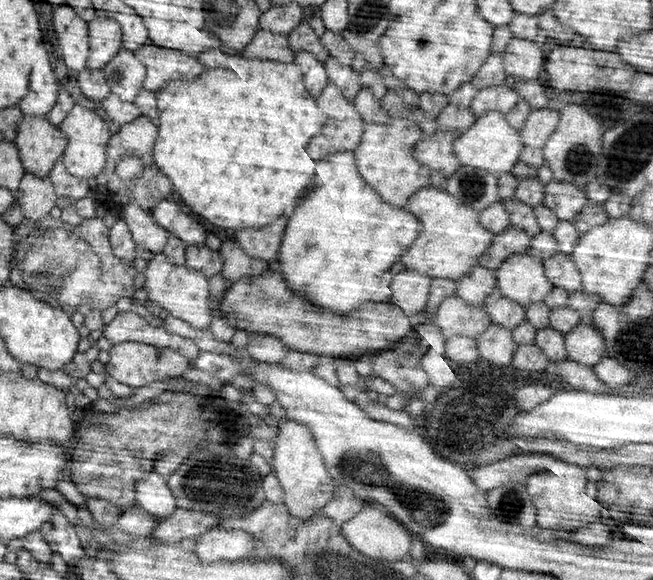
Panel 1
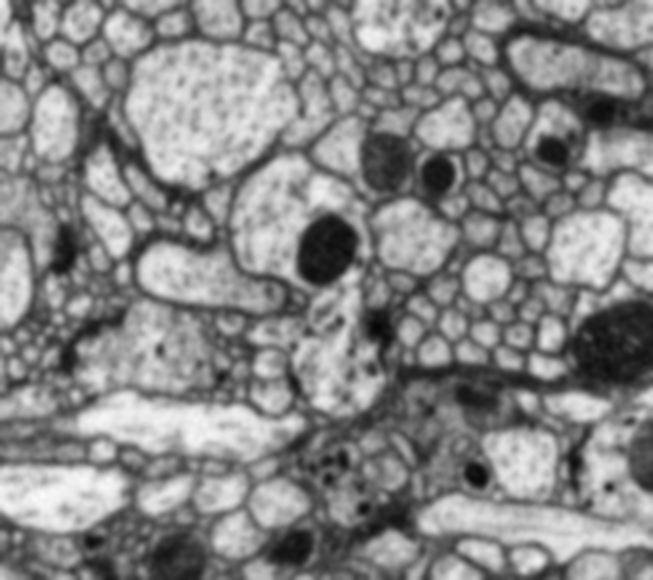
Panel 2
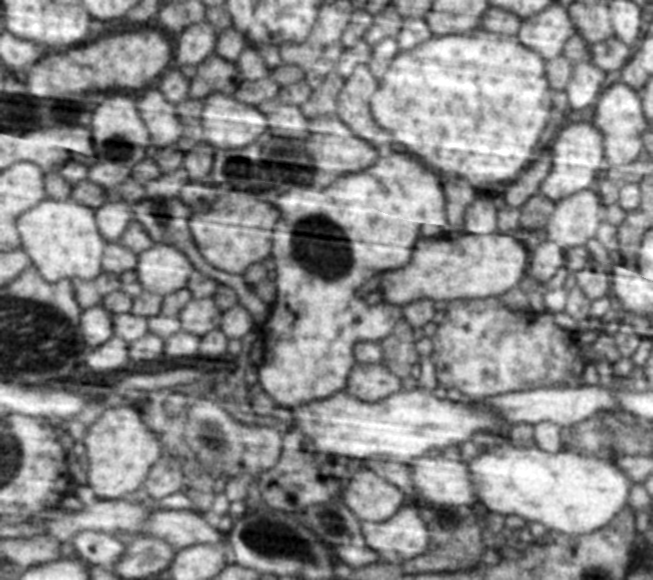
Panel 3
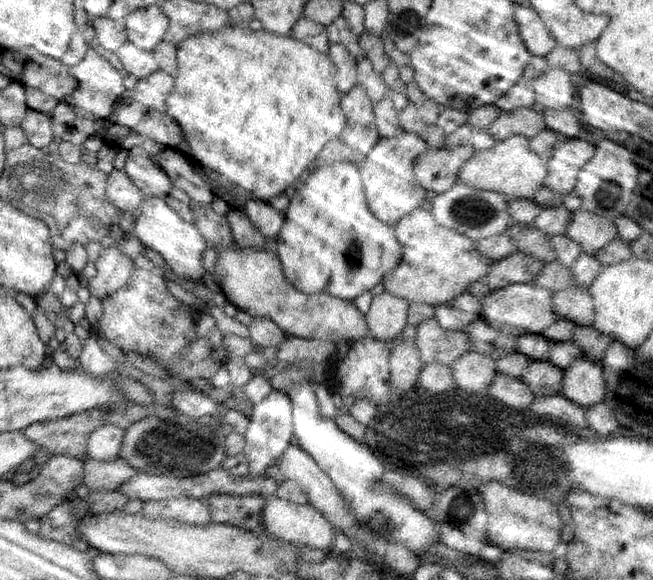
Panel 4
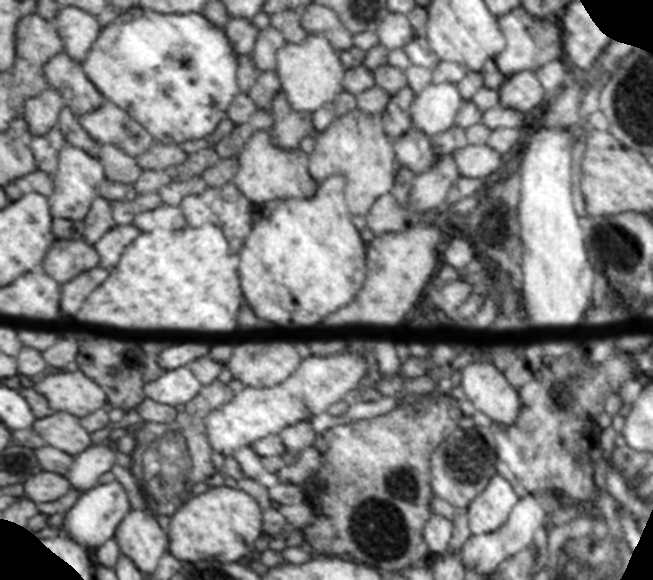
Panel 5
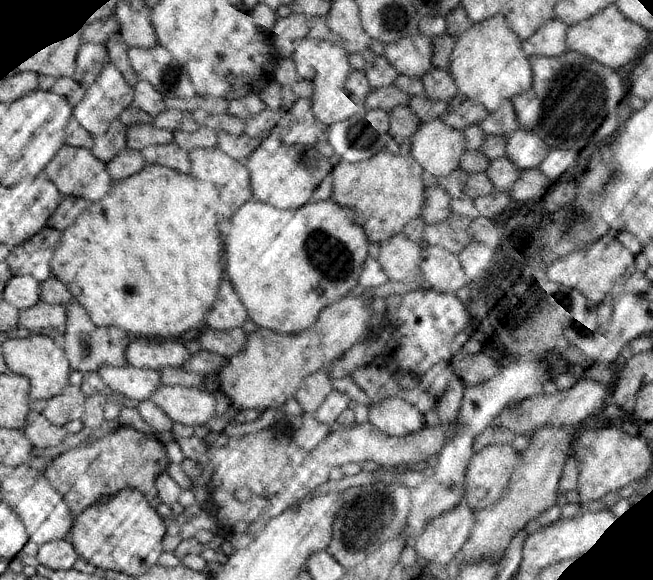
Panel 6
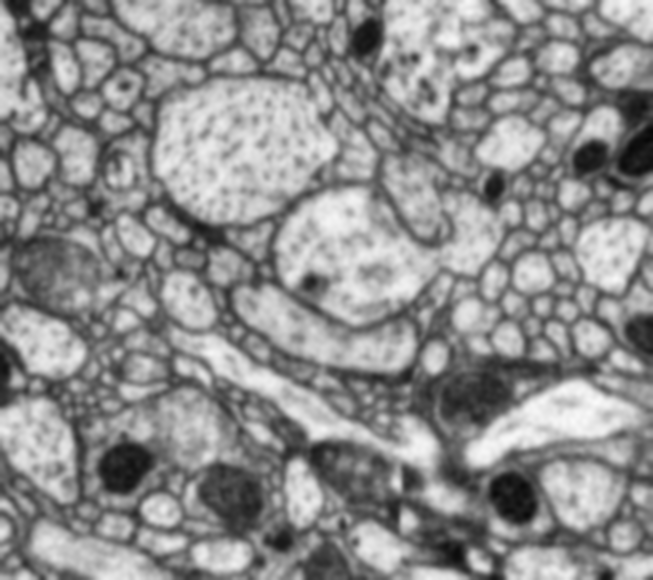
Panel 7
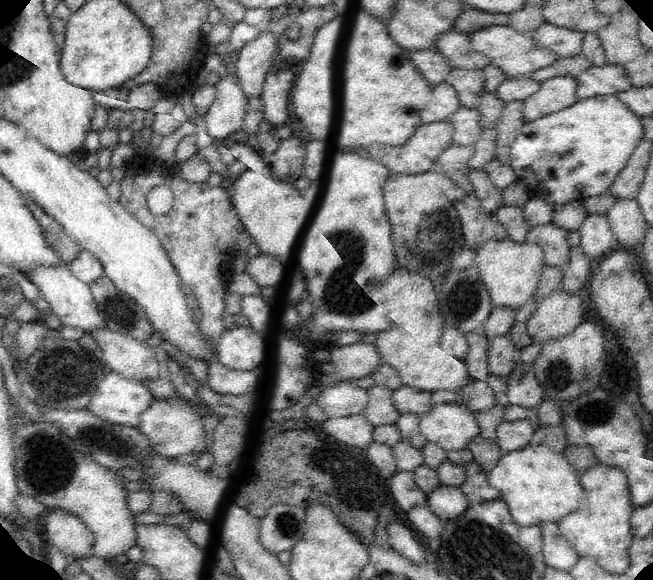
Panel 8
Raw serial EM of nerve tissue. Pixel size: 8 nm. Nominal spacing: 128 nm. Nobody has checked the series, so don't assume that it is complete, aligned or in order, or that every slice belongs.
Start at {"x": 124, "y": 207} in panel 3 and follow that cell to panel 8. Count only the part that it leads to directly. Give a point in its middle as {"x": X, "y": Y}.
{"x": 512, "y": 436}

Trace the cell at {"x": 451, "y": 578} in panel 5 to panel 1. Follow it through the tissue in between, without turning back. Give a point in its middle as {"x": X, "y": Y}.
{"x": 184, "y": 524}

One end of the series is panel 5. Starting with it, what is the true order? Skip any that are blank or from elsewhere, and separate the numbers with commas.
5, 7, 1, 4, 6, 8, 2, 3

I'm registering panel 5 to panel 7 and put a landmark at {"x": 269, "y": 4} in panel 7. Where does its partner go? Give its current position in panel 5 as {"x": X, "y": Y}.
{"x": 47, "y": 240}

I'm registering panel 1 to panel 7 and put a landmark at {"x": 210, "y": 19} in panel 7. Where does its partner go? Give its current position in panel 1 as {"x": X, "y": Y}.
{"x": 186, "y": 3}

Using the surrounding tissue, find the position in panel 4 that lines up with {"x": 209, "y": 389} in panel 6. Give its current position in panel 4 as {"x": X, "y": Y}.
{"x": 189, "y": 234}

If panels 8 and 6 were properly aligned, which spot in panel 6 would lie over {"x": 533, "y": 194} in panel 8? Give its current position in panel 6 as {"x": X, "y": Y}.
{"x": 254, "y": 78}

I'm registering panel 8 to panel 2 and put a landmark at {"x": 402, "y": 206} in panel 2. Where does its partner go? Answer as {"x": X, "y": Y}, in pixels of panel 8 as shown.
{"x": 411, "y": 280}

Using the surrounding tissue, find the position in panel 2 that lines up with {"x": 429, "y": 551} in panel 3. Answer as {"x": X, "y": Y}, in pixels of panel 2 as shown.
{"x": 210, "y": 554}

